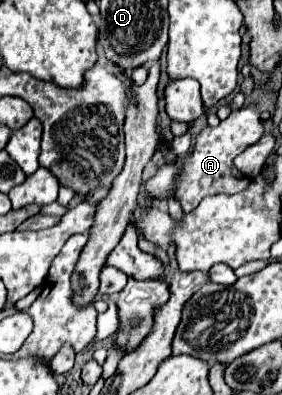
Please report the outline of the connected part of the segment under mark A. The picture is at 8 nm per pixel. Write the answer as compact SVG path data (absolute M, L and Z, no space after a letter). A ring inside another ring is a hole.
M240 108L232 112L226 120L222 120L216 128L206 126L194 142L194 148L188 156L182 158L182 168L176 170L174 164L164 164L158 168L158 172L144 184L146 192L156 200L166 200L168 196L174 196L182 202L182 210L190 212L194 210L204 196L212 194L236 194L244 190L250 184L250 178L240 174L236 166L232 164L234 156L240 154L246 146L260 140L264 128L260 122L260 114L252 108Z

